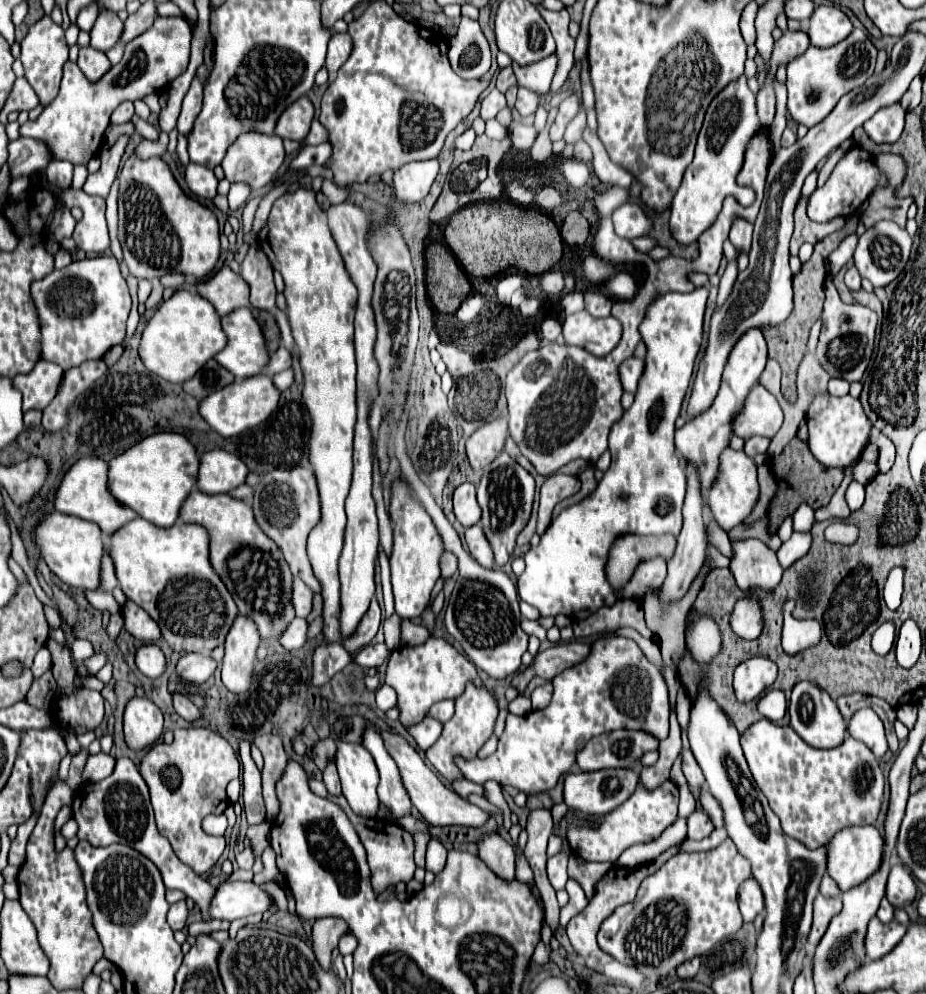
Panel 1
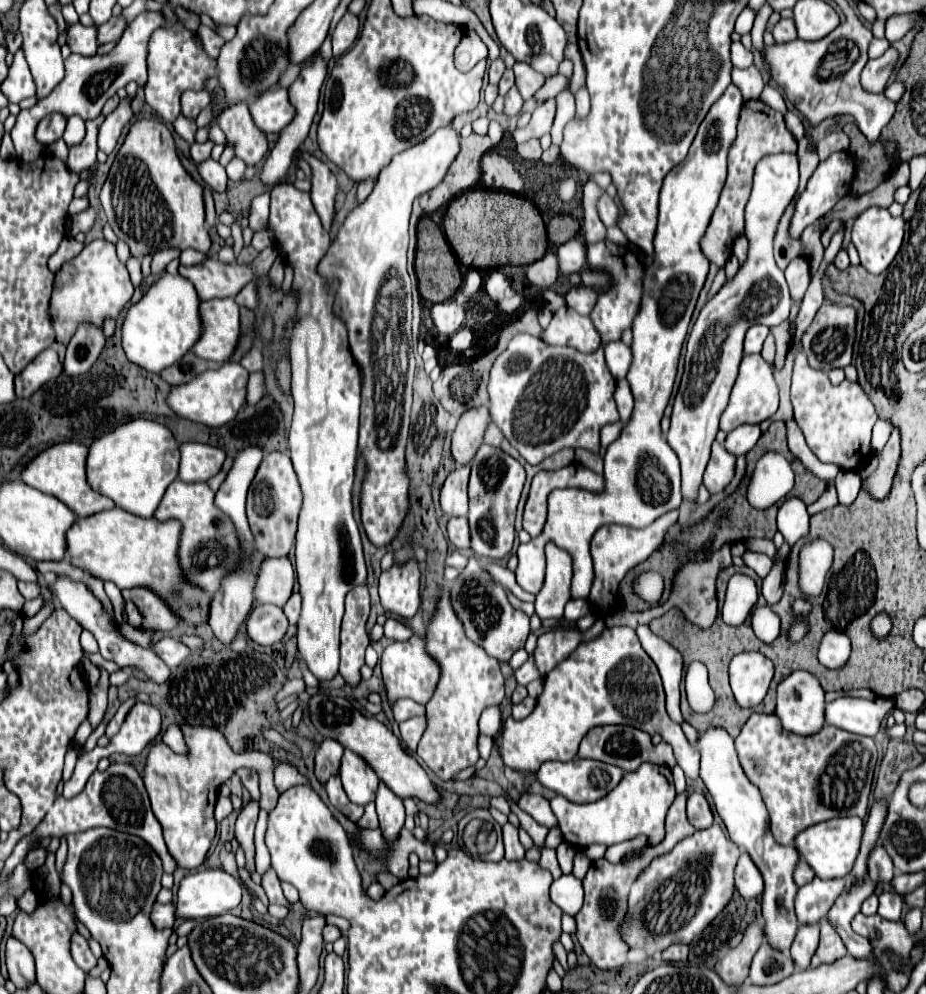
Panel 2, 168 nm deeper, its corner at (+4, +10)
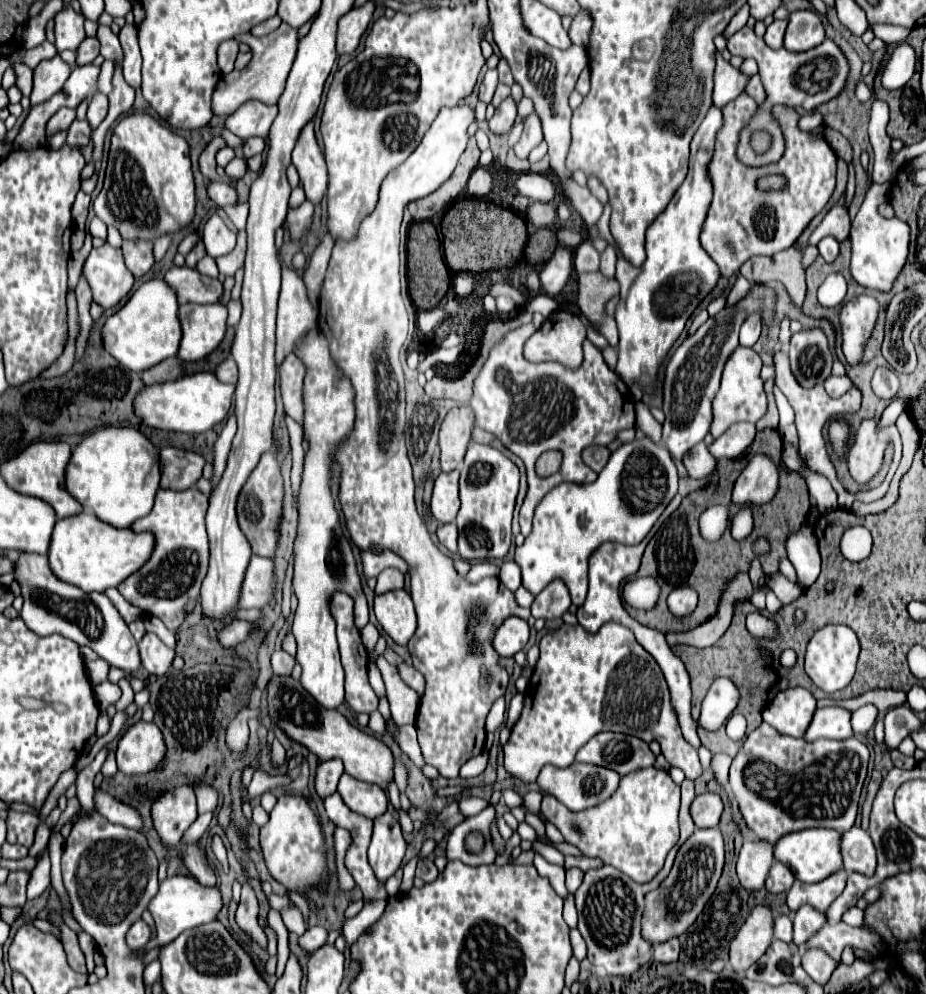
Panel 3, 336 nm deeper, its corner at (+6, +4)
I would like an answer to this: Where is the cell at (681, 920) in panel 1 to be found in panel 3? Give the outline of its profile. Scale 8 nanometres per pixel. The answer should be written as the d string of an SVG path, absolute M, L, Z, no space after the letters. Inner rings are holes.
M717 827L713 829L695 829L695 833L679 847L675 865L663 885L645 897L645 917L643 917L643 933L651 943L661 943L671 937L679 937L689 929L689 925L697 919L697 913L705 907L705 901L713 895L717 881L723 871L725 849L723 837Z

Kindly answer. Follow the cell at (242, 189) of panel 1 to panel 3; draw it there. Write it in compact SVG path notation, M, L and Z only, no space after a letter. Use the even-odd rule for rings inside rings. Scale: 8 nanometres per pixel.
M235 157L235 159L225 167L225 173L227 173L229 177L237 177L237 179L241 179L241 177L245 175L245 171L247 171L247 163L245 163L243 157Z

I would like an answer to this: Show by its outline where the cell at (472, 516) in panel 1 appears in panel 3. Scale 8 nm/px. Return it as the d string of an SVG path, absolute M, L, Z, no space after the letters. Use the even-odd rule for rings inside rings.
M457 471L441 473L435 479L433 497L431 497L431 513L439 523L455 521L455 515L459 509L459 501L457 501L459 485L457 485L457 481L459 481Z

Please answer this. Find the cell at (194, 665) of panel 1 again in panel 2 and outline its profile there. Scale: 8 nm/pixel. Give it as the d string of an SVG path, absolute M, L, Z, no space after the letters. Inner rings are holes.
M163 637L157 645L155 645L155 653L167 663L167 667L177 667L181 665L189 655L191 649L187 645L183 645L179 639L171 639L171 637Z

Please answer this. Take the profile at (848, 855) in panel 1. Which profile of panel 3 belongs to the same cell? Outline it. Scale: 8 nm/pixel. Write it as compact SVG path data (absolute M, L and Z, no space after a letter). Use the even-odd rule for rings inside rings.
M803 829L803 831L781 837L775 843L773 855L777 861L781 861L783 865L787 865L793 871L797 881L817 883L817 881L823 881L825 877L829 877L829 873L835 873L837 869L841 869L841 851L837 849L839 837L841 837L841 833L837 833L833 829Z

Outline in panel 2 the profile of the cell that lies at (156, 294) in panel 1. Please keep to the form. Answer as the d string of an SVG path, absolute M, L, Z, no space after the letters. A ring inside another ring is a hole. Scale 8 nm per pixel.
M161 249L157 251L157 255L153 255L151 261L151 273L153 275L159 275L165 271L165 267L171 263L174 259L180 256L180 251L178 249Z

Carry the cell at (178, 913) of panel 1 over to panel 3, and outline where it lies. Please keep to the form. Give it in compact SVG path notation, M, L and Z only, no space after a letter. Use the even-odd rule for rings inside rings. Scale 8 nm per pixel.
M139 919L131 925L131 929L125 935L125 941L127 941L129 949L141 949L145 943L149 943L149 927L145 925L143 919Z

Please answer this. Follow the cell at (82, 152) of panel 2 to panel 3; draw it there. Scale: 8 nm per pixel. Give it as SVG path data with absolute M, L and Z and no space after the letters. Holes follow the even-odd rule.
M75 119L71 123L71 127L67 129L67 143L73 145L73 147L83 147L87 145L91 139L91 127L87 121L79 121Z

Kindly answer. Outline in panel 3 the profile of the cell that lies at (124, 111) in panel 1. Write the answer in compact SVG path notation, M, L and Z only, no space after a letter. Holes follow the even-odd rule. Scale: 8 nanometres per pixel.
M97 91L87 109L87 121L89 121L91 129L97 129L99 123L105 119L105 115L107 115L107 95Z

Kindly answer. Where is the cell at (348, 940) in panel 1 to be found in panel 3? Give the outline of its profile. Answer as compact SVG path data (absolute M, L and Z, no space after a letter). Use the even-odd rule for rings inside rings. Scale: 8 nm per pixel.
M307 927L307 931L297 939L299 947L307 953L317 951L327 941L327 931L323 927Z

